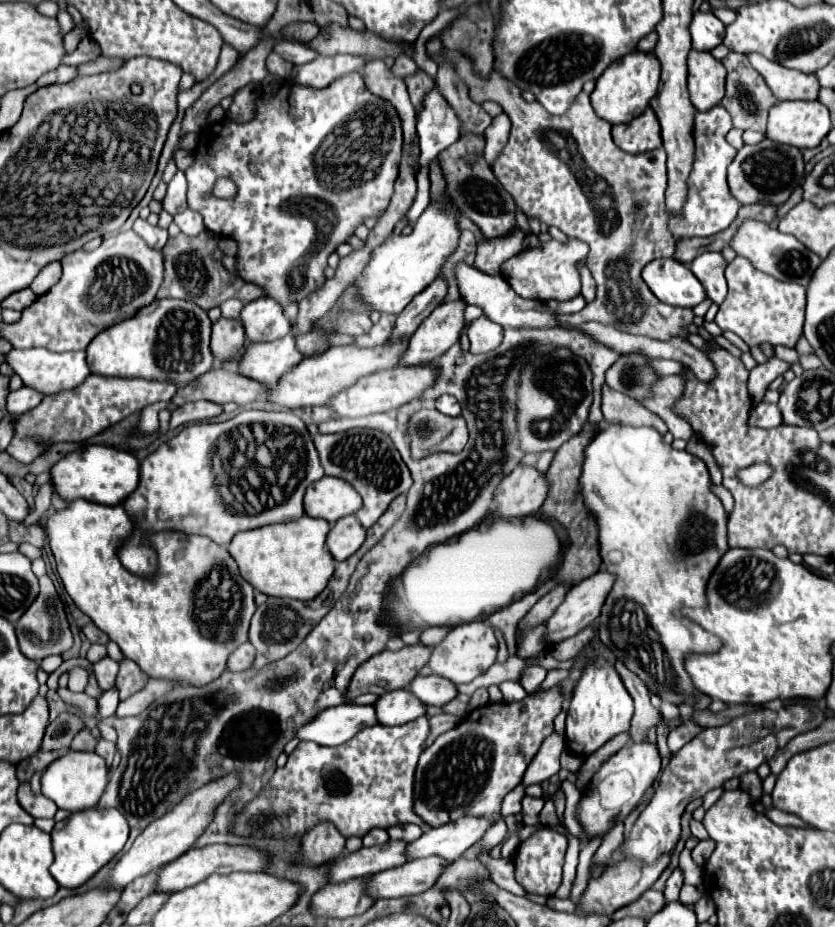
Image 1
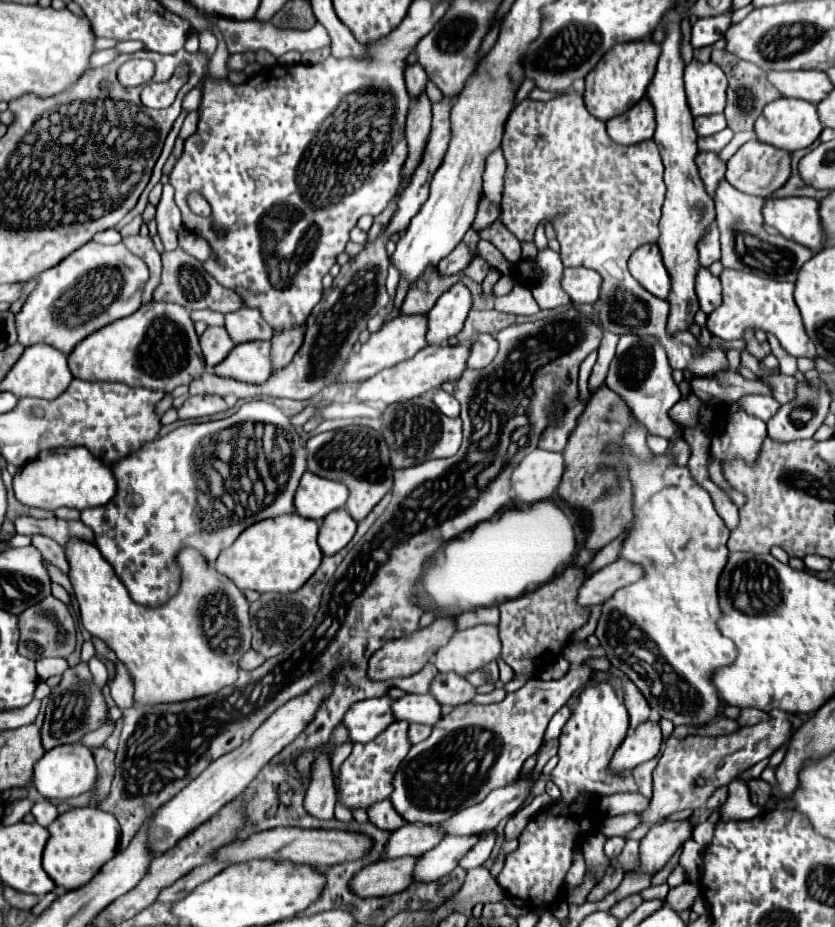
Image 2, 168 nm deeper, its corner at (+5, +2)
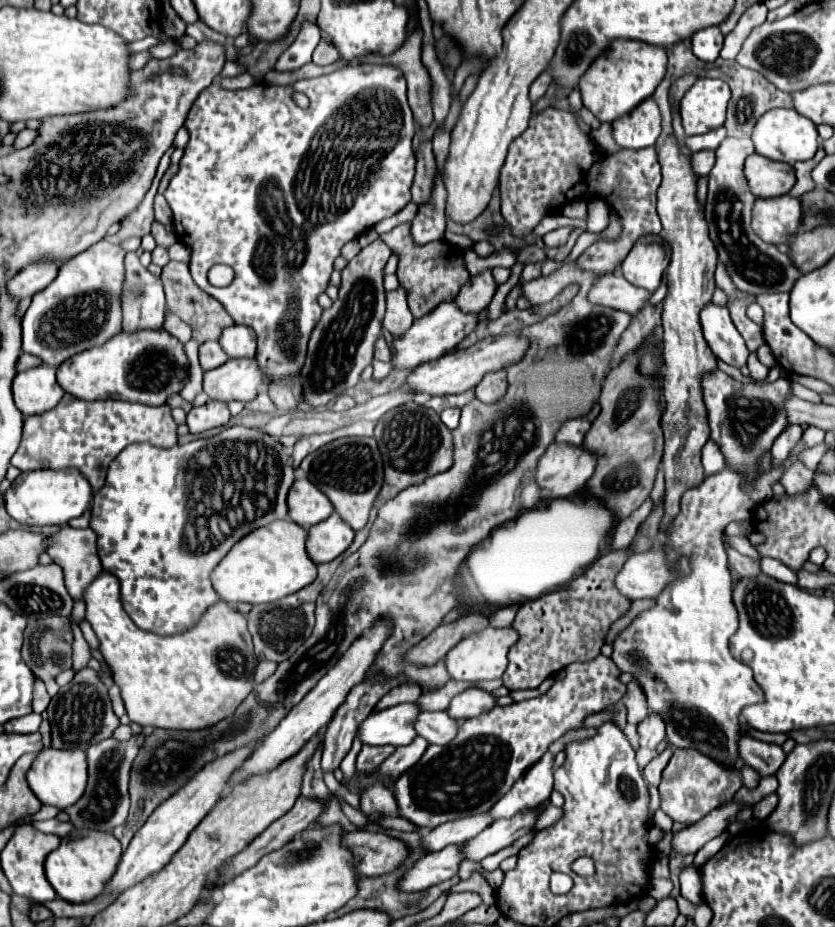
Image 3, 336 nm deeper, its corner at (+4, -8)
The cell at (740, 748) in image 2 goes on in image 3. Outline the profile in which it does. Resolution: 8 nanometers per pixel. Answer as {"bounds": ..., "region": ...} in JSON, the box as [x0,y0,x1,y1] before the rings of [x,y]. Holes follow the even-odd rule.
{"bounds":[659,750,743,826],"region":[[[675,750],[667,768],[663,770],[663,780],[659,784],[661,792],[661,808],[675,822],[691,826],[707,816],[711,810],[731,802],[735,792],[743,786],[739,770],[729,770],[713,764],[711,758],[703,756],[695,750]]]}

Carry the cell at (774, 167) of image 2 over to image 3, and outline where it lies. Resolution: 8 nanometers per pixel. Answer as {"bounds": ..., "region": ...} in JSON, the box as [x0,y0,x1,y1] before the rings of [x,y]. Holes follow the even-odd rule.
{"bounds":[745,154,795,198],"region":[[[751,154],[747,158],[745,176],[755,196],[763,196],[763,198],[787,194],[795,184],[795,170],[791,164],[775,162],[759,154]]]}

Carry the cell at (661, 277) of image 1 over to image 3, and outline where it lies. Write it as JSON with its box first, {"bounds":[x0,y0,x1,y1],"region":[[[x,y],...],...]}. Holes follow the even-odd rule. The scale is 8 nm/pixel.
{"bounds":[621,234,671,292],"region":[[[643,234],[623,260],[621,272],[631,284],[655,292],[669,260],[671,256],[661,238],[655,234]]]}

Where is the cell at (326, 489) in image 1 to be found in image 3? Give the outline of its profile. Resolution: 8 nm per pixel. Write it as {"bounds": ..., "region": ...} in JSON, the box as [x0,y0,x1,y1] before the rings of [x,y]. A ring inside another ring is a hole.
{"bounds":[287,478,333,528],"region":[[[299,478],[293,482],[287,494],[289,518],[303,528],[311,528],[333,514],[331,502],[319,488],[315,488],[307,478]]]}

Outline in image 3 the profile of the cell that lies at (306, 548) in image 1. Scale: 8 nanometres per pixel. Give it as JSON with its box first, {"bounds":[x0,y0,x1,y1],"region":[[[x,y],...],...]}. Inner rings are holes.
{"bounds":[211,520,317,604],"region":[[[275,520],[253,530],[227,552],[221,564],[213,568],[211,584],[215,592],[227,604],[265,604],[305,588],[317,576],[317,566],[305,550],[305,534],[307,530],[293,520]]]}

